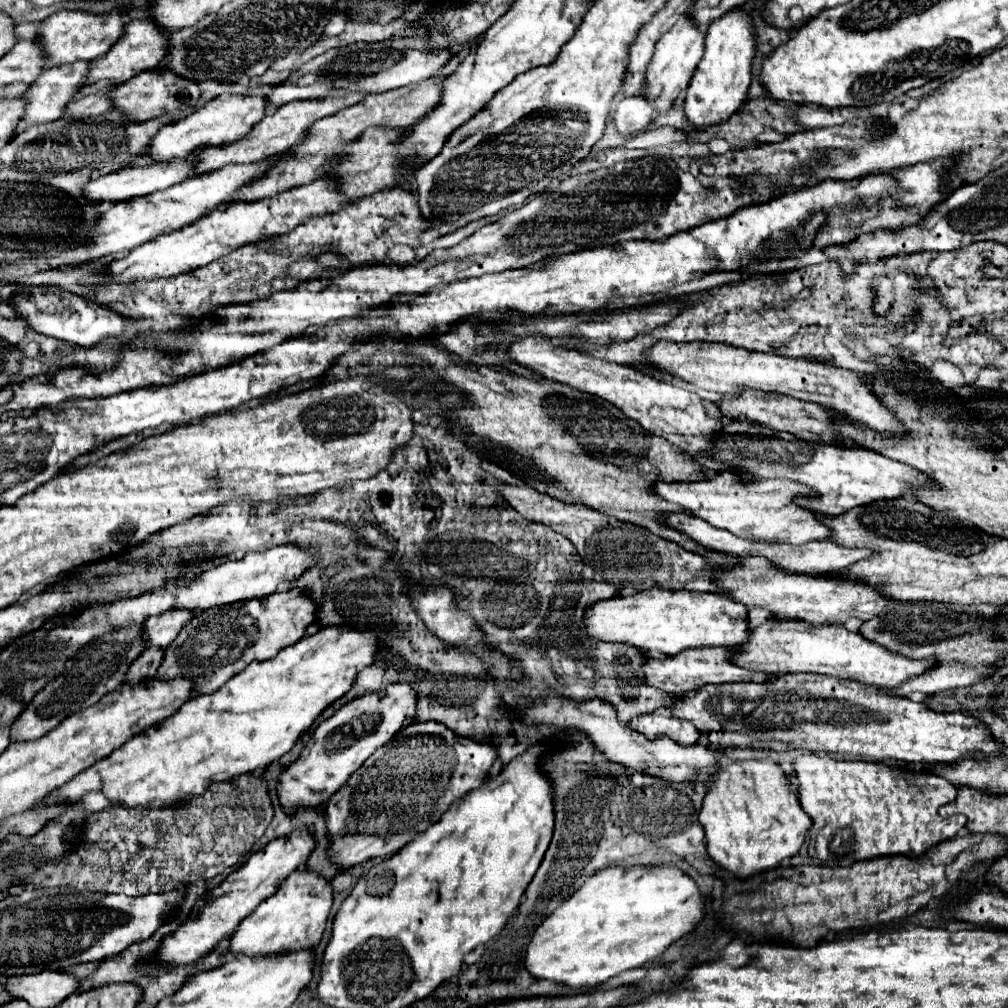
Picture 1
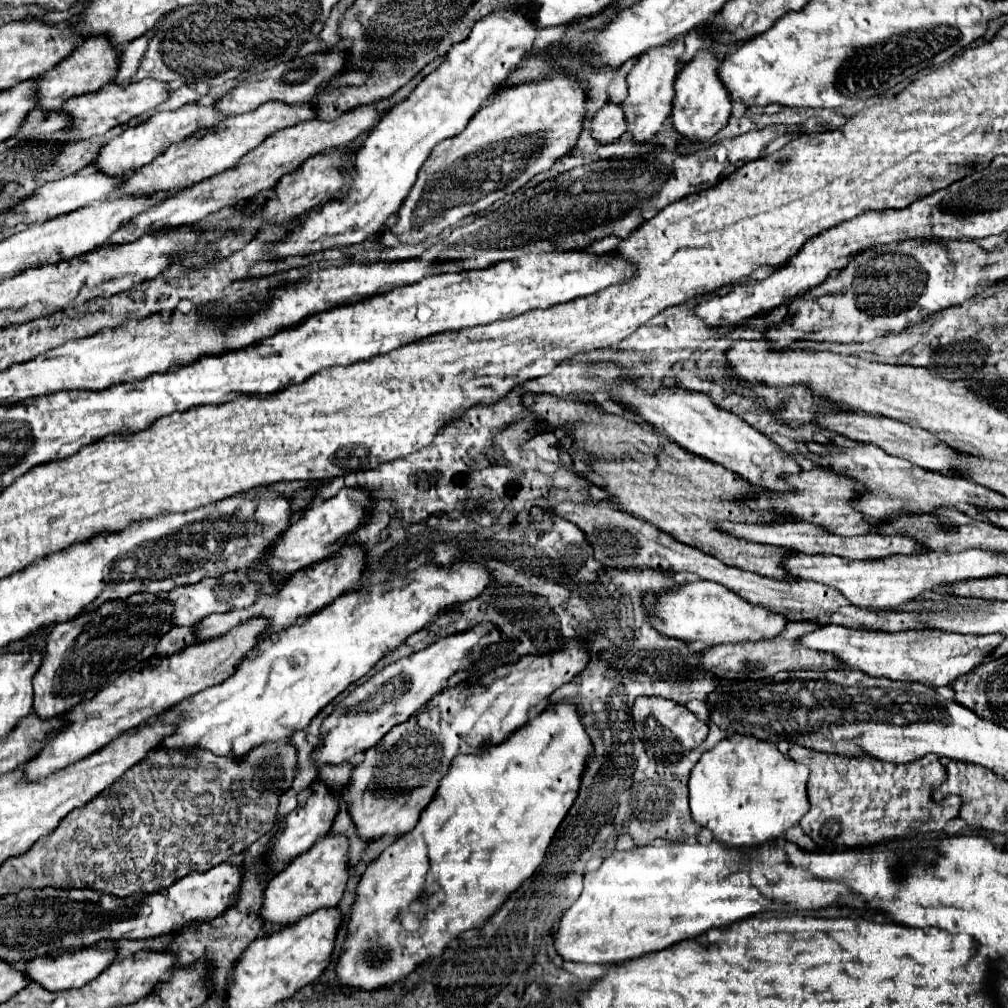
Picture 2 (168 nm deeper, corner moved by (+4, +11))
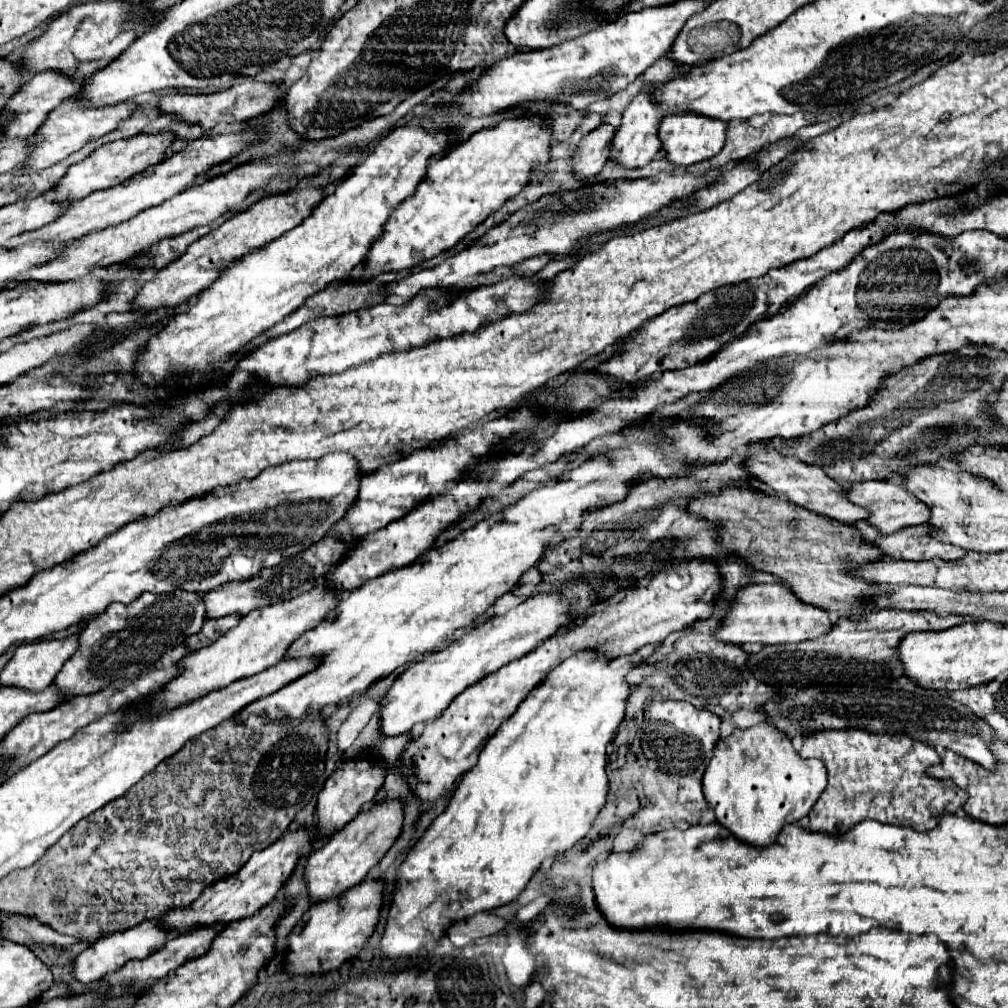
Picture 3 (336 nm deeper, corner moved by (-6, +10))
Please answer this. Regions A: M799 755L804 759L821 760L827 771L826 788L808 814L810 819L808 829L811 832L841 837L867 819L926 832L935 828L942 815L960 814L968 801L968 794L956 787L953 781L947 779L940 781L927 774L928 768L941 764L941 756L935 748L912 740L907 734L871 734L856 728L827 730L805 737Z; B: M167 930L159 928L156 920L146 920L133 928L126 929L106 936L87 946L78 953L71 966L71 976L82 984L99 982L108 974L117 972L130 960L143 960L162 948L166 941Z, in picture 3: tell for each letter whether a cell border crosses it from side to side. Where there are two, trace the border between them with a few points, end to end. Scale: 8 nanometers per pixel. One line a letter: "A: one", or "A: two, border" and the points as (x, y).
A: one
B: one

